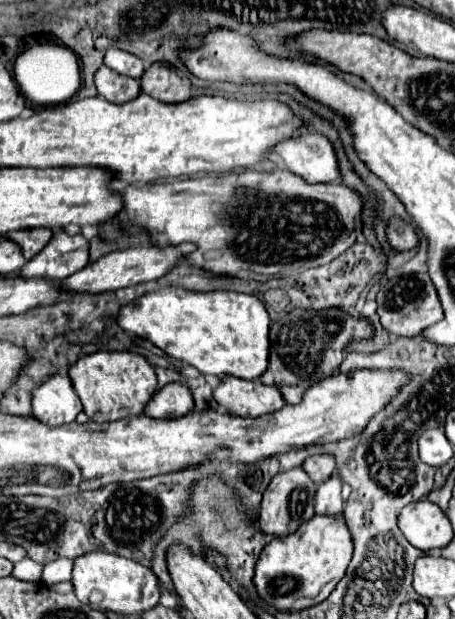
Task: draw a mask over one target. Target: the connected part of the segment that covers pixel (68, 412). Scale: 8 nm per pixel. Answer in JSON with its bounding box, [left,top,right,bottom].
[32,375,82,427]

